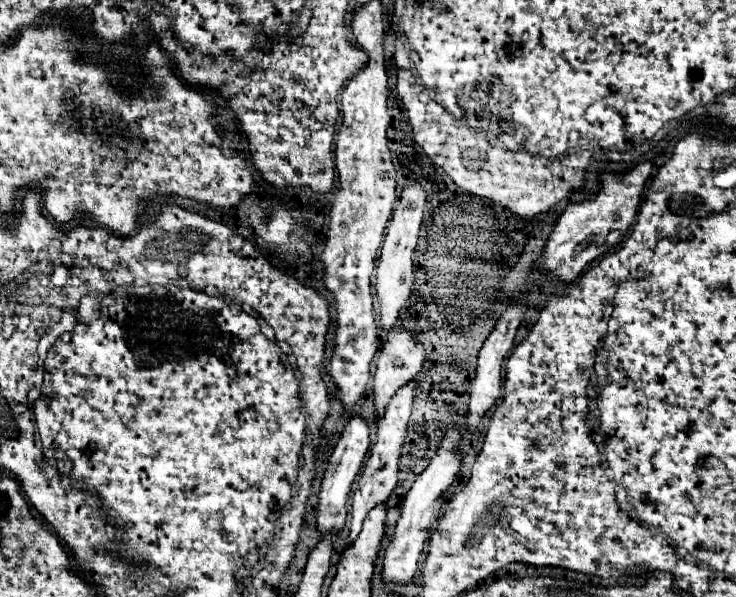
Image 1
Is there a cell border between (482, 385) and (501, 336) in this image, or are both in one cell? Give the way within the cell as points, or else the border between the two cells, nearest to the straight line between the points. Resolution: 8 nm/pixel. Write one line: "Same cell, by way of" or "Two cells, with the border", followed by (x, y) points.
Same cell, by way of (491, 358)

